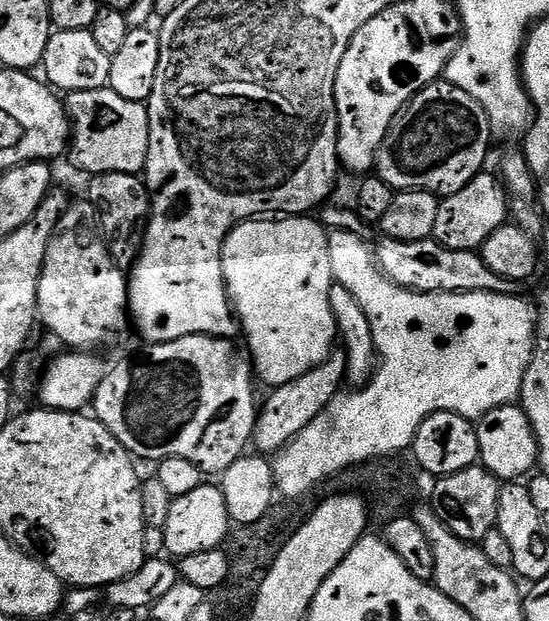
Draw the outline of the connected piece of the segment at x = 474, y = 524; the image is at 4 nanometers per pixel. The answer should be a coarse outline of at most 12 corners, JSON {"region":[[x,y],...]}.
{"region":[[480,464],[436,478],[428,508],[459,539],[497,524],[498,478]]}

